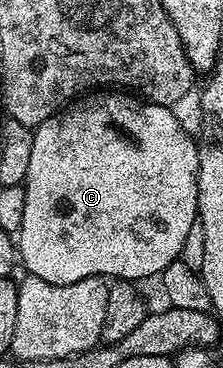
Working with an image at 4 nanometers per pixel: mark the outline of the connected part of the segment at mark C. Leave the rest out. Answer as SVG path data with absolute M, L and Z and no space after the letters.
M94 91L89 95L83 96L81 99L75 100L73 103L65 106L57 115L49 117L44 124L34 129L34 142L32 143L32 160L28 162L28 175L24 182L26 198L24 199L24 223L20 223L16 234L16 244L18 246L18 255L21 264L26 264L25 272L32 276L38 276L44 279L44 283L56 283L63 285L64 283L80 283L80 279L88 279L89 277L104 277L107 279L117 279L119 281L128 281L133 283L140 282L141 277L157 278L163 273L166 267L172 262L179 260L183 256L182 248L186 245L186 240L190 237L190 232L195 232L196 222L198 220L198 151L199 142L194 142L190 138L190 133L184 126L178 122L178 117L174 114L173 108L165 105L156 105L152 101L139 99L137 96L131 95L126 91Z

